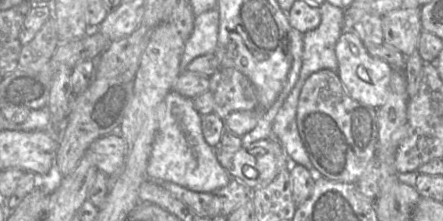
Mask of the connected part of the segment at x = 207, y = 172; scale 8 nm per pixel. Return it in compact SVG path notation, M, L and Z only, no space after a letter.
M171 90L158 104L156 114L158 127L147 164L148 179L156 182L173 182L196 192L211 192L229 184L231 176L217 160L215 148L211 147L203 137L202 116L195 109L192 98L185 97L175 90Z

